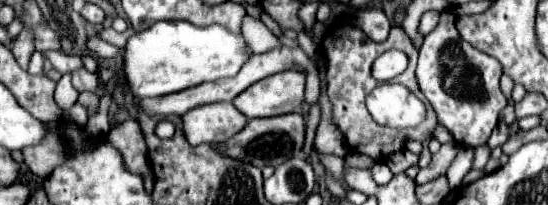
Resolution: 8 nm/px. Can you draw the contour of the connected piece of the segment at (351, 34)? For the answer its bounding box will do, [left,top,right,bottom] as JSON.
[321,18,437,162]

